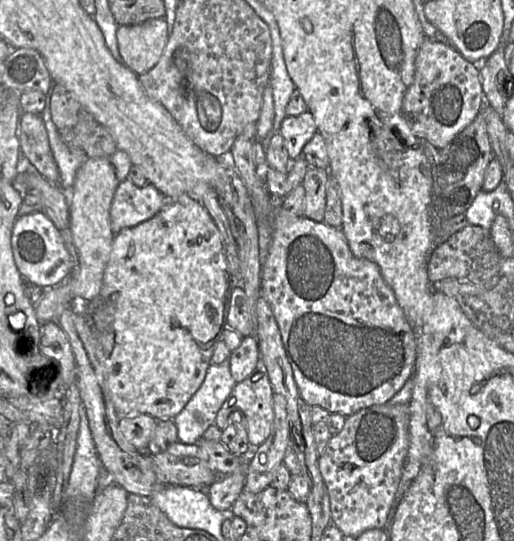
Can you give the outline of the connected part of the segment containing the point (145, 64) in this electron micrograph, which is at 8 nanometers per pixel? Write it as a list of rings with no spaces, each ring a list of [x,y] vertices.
[[[165,18],[138,25],[119,26],[116,39],[123,64],[137,75],[151,70],[160,60],[168,42]]]

